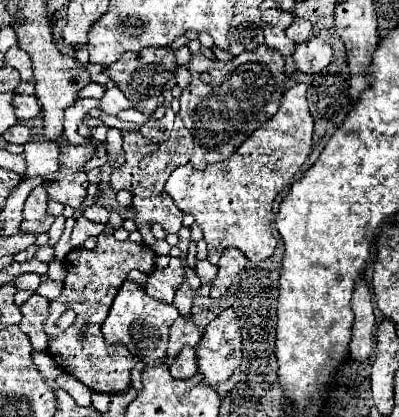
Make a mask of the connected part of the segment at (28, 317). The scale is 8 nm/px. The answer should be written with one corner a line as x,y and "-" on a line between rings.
37,293
29,297
29,301
21,307
23,319
21,319
21,329
43,329
45,317
47,317
47,307
49,301

